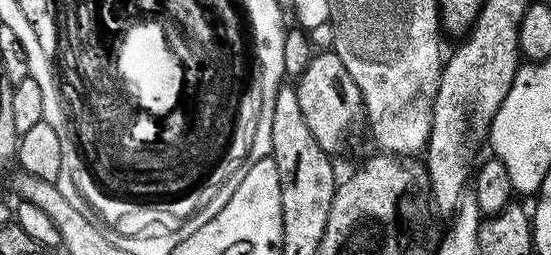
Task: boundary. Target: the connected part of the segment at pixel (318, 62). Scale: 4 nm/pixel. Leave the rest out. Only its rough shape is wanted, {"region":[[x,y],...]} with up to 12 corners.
{"region":[[329,48],[296,78],[319,148],[336,152],[363,118],[361,93]]}

